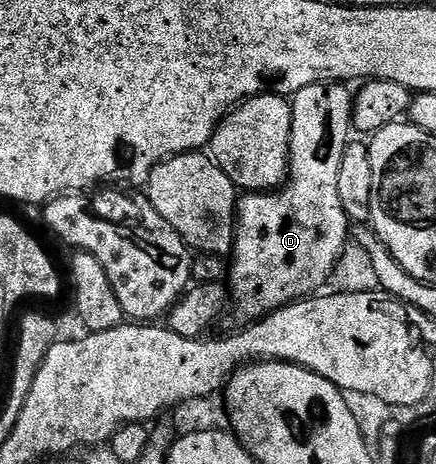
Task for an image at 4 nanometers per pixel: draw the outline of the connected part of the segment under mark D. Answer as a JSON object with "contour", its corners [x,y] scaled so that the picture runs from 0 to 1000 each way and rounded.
{"contour":[[[729,179],[677,198],[665,216],[670,291],[656,392],[633,409],[567,416],[546,431],[539,526],[525,552],[525,644],[532,655],[539,651],[541,666],[567,692],[592,692],[640,662],[729,629],[798,528],[800,474],[791,450],[782,450],[773,373],[782,373],[782,338],[810,291],[810,196],[800,190],[796,179]]]}

